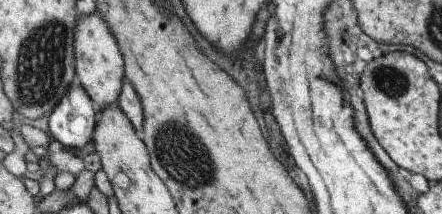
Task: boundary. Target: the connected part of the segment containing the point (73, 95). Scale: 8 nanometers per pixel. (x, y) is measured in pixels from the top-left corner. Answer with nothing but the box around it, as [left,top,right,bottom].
[48,85,97,149]

